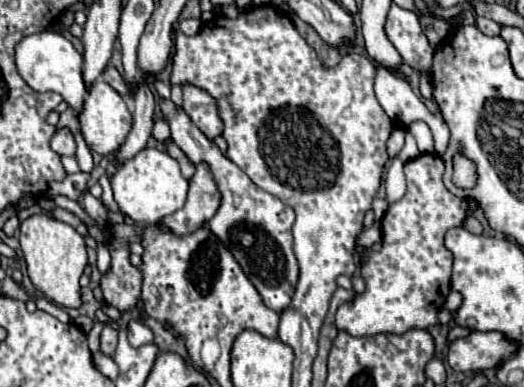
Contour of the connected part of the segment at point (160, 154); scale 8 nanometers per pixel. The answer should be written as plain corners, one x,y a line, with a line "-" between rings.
143,149
135,159
123,163
111,177
111,189
119,211
139,225
159,223
163,217
183,207
189,181
181,175
179,163
159,149

